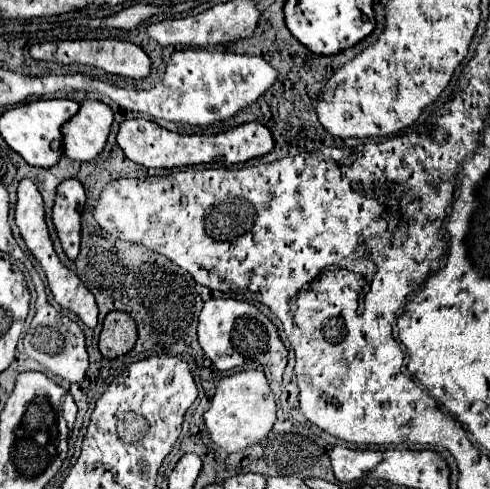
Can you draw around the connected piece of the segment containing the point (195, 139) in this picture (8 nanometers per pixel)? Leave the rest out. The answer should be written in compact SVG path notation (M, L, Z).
M128 119L120 125L116 139L120 149L126 153L130 161L144 167L154 167L154 169L174 169L174 167L212 163L212 161L234 165L234 163L244 163L244 161L262 157L274 149L272 133L268 131L268 127L260 123L244 123L240 127L234 127L218 135L178 135L178 133L162 129L154 121Z

